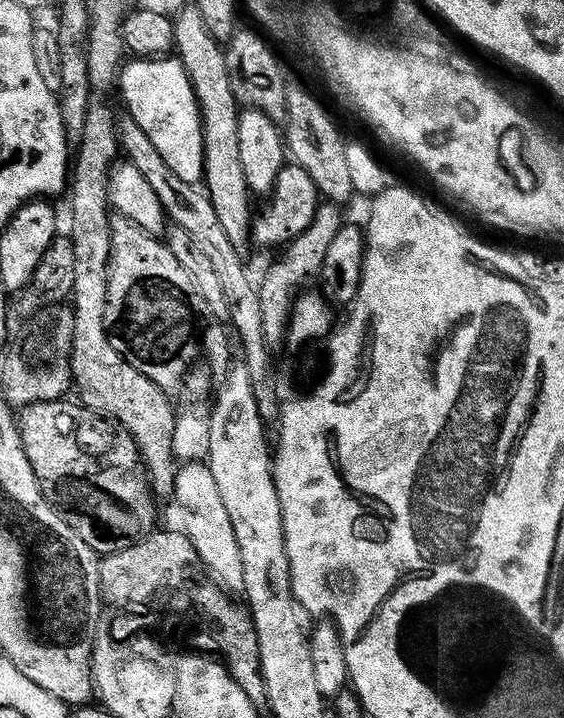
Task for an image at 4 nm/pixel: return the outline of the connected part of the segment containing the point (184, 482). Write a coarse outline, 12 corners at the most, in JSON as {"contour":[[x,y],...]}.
{"contour":[[207,463],[176,471],[181,531],[229,591],[244,589],[242,558]]}

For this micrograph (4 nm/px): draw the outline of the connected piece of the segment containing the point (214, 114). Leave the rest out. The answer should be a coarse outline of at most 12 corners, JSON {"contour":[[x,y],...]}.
{"contour":[[195,3],[172,22],[200,107],[202,188],[236,249],[254,207],[225,49]]}

